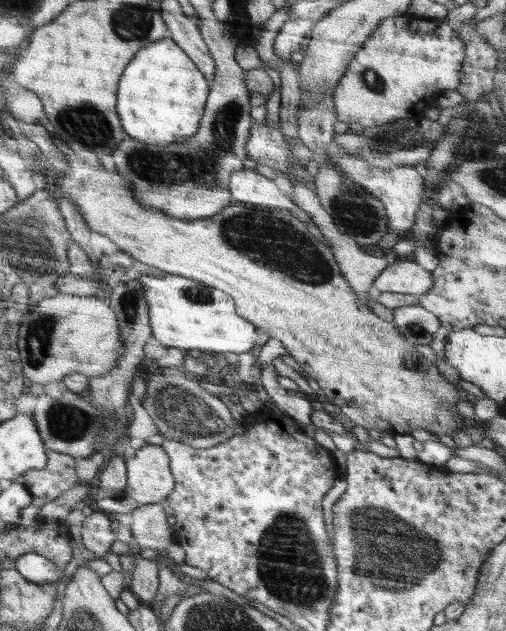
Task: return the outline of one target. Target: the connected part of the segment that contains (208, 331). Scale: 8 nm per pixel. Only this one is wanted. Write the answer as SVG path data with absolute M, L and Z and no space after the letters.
M174 274L163 276L141 275L136 278L141 283L142 292L149 307L152 337L165 349L172 347L188 352L213 352L234 355L235 358L249 353L254 347L263 348L271 338L267 330L261 330L245 318L241 318L235 309L234 300L222 290L207 286L205 283Z

